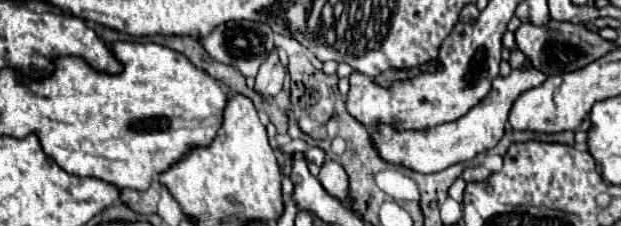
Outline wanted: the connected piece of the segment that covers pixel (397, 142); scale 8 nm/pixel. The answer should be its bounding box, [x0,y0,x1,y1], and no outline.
[370,60,548,174]

